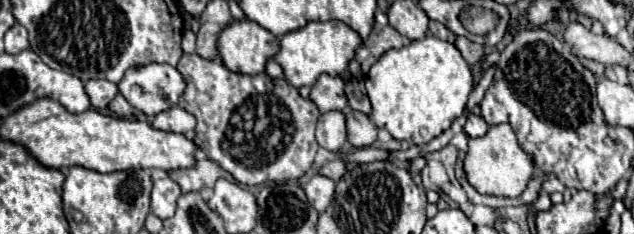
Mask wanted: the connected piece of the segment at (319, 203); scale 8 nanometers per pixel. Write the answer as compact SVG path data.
M316 174L316 176L304 186L304 192L306 192L308 200L312 202L312 206L314 206L318 212L324 212L324 208L328 208L328 204L330 204L332 198L334 198L334 186L336 186L334 180Z

